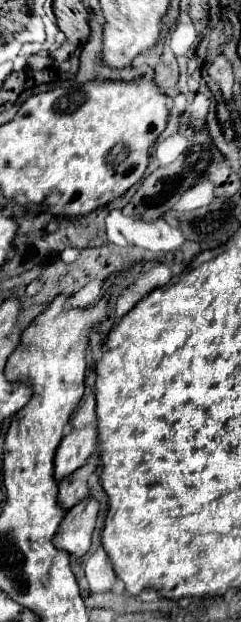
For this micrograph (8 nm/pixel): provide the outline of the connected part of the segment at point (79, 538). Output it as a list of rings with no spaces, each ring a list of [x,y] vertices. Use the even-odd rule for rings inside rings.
[[[87,496],[79,504],[75,504],[67,512],[59,528],[59,534],[55,536],[55,544],[77,558],[87,554],[91,546],[91,534],[97,522],[97,512],[99,512],[99,502],[93,496]]]

